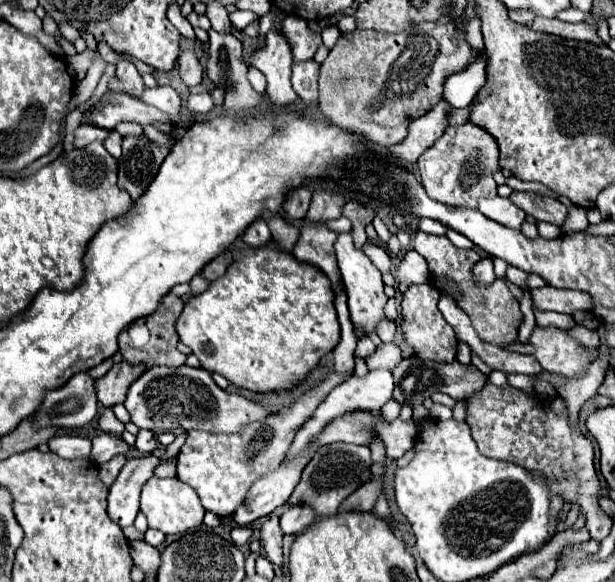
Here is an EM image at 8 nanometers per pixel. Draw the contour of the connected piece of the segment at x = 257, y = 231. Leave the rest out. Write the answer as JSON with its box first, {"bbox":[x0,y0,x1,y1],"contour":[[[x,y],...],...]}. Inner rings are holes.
{"bbox":[242,218,272,248],"contour":[[[260,218],[260,220],[256,220],[252,226],[246,228],[242,240],[244,240],[248,246],[254,246],[254,248],[256,248],[256,246],[266,246],[266,244],[272,240],[272,234],[270,234],[266,222]]]}

